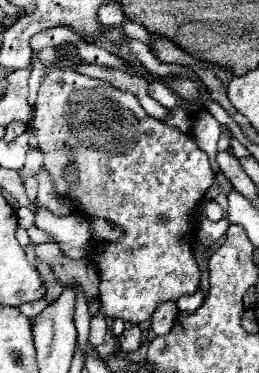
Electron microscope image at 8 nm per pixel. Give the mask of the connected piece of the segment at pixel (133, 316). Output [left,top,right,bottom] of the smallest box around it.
[33,48,213,346]

